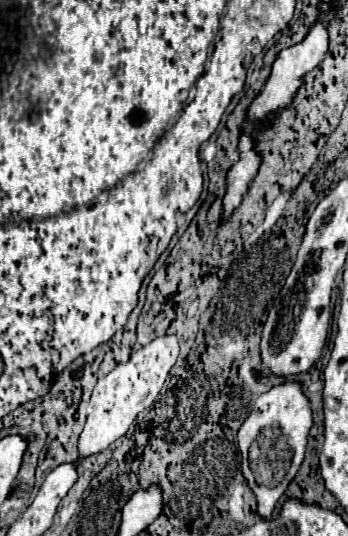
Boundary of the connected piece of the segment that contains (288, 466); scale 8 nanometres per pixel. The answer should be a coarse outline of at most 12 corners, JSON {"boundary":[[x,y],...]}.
{"boundary":[[300,382],[258,396],[238,442],[268,518],[312,428]]}

